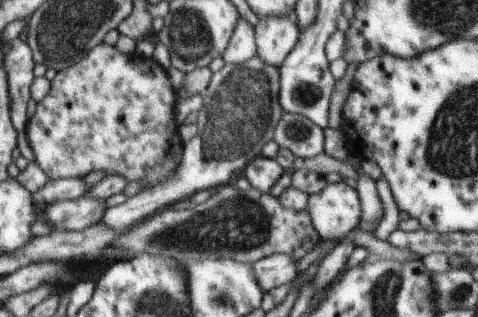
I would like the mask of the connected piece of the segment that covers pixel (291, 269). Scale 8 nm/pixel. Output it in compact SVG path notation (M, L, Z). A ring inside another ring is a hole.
M272 254L250 263L264 293L295 279L296 260L286 254Z

